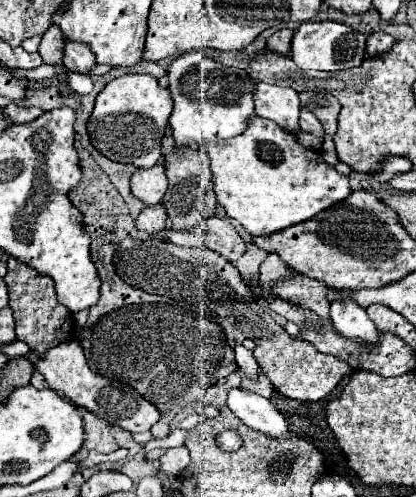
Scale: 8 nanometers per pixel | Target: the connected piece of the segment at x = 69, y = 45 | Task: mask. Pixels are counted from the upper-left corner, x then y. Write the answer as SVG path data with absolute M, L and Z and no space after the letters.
M66 40L64 66L76 74L90 74L90 70L96 66L96 56L84 44Z

